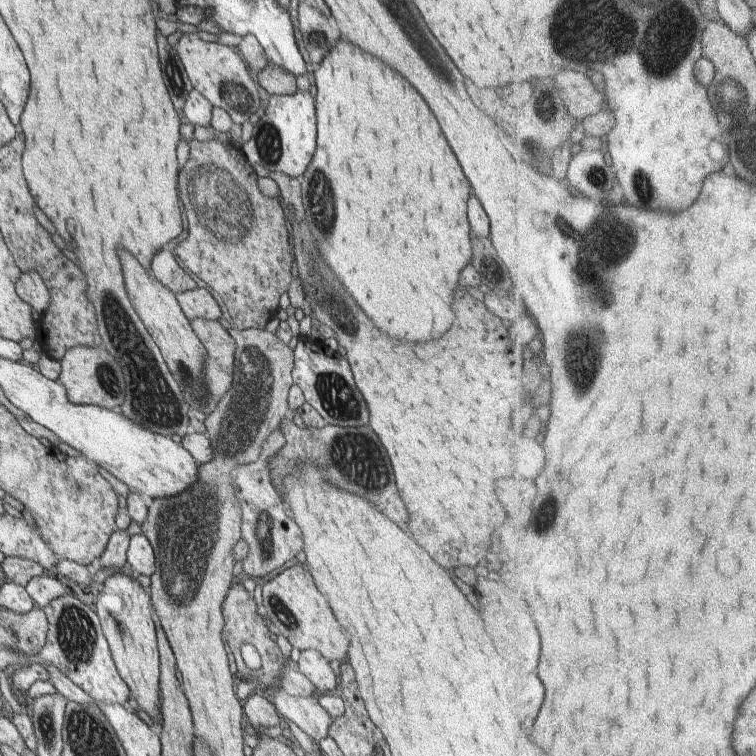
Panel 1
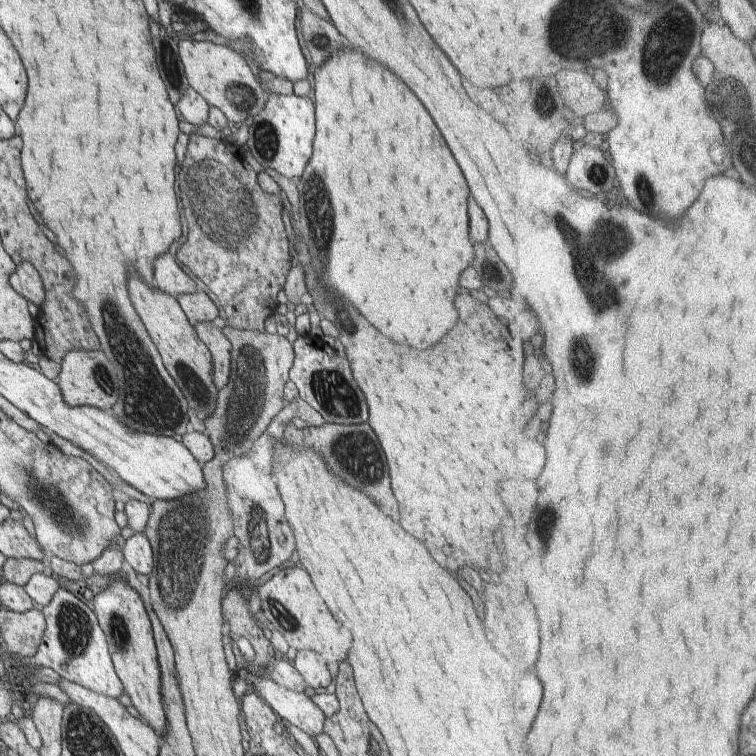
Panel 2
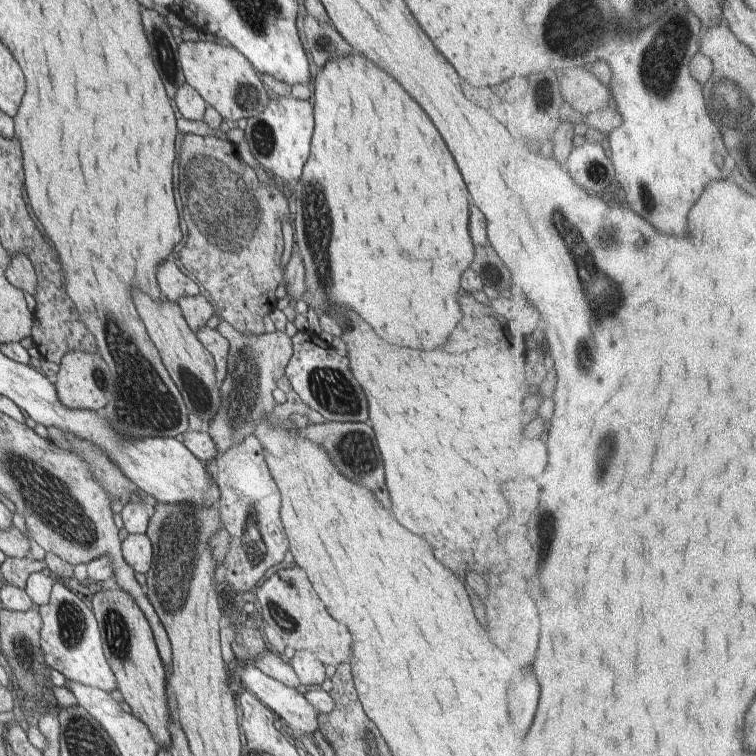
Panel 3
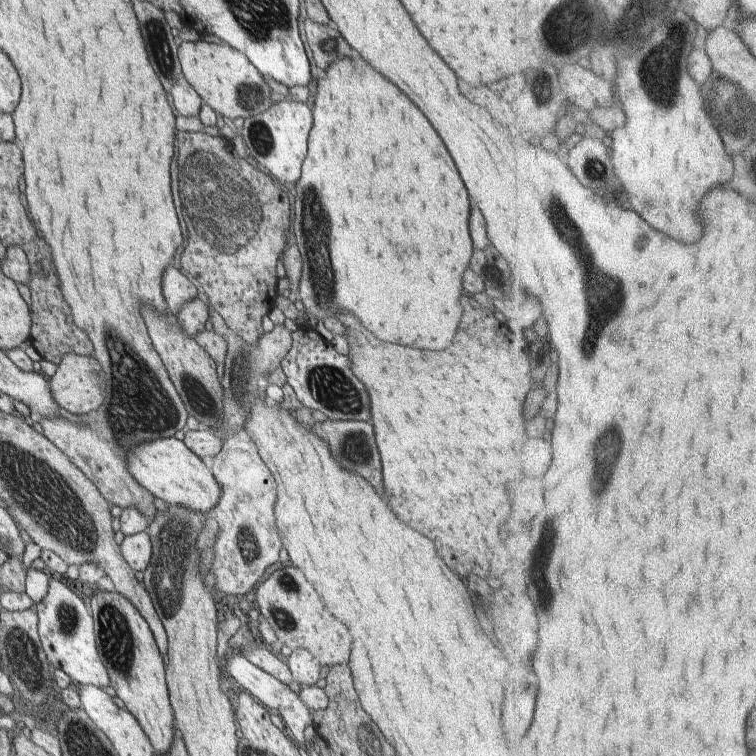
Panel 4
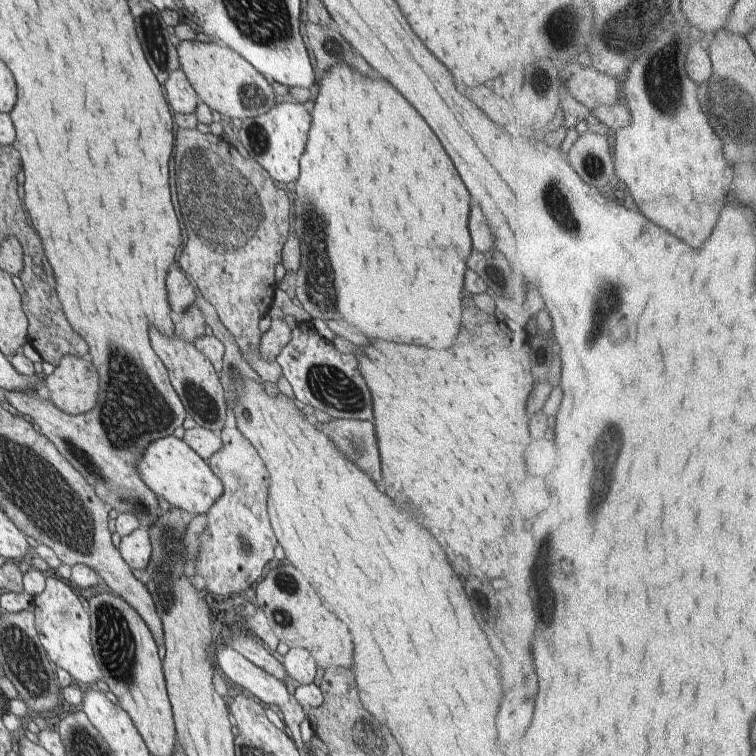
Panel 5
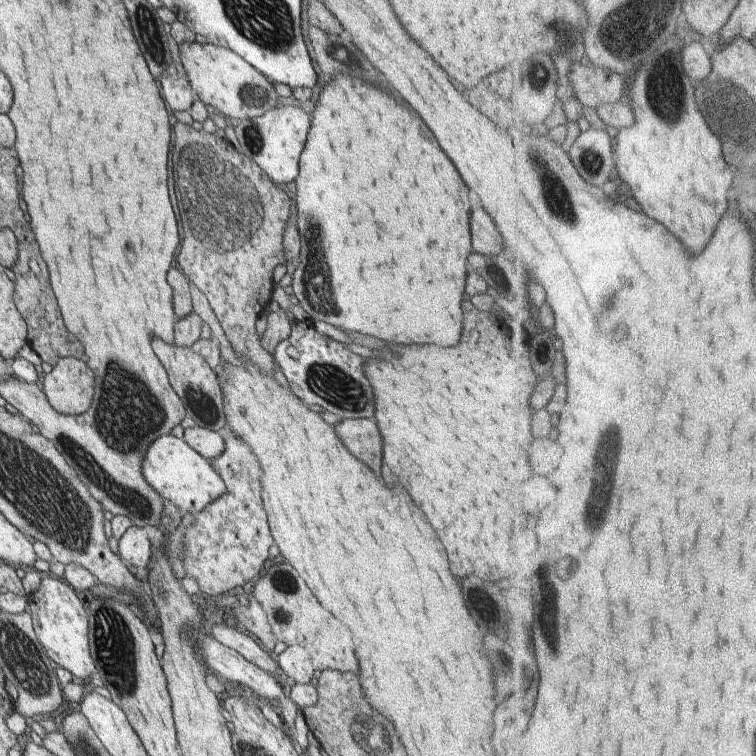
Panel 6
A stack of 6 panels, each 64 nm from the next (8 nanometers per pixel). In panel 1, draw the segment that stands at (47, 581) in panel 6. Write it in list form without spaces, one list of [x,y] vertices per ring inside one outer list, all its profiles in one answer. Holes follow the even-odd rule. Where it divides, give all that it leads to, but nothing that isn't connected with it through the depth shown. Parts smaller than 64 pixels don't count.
[[[74,594],[54,599],[42,609],[49,622],[49,631],[45,647],[36,656],[36,663],[56,666],[96,702],[127,706],[131,690],[118,674],[97,612],[82,603]]]

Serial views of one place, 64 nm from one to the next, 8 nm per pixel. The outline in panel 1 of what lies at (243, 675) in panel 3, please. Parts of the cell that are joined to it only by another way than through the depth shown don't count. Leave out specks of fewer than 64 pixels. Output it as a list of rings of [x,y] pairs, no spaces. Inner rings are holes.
[[[278,686],[269,691],[274,693],[273,703],[282,720],[292,720],[315,744],[329,736],[328,728],[334,718],[328,714],[318,699],[310,695],[301,698],[292,697]]]

